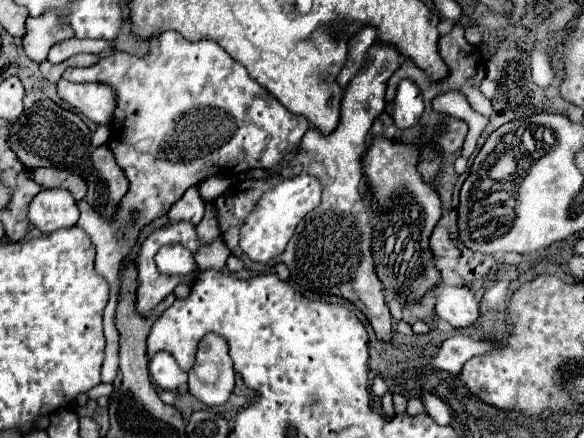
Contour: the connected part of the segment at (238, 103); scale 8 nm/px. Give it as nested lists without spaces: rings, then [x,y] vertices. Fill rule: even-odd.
[[[174,31],[162,33],[152,41],[150,55],[136,57],[120,51],[112,51],[102,57],[96,65],[90,67],[68,67],[62,75],[74,83],[104,83],[116,91],[116,109],[110,121],[110,137],[108,147],[116,157],[116,163],[122,167],[126,177],[130,179],[130,189],[124,195],[120,209],[112,221],[104,221],[92,211],[86,201],[80,201],[80,219],[76,227],[88,233],[90,241],[96,247],[96,271],[110,283],[110,301],[104,309],[104,337],[106,337],[106,359],[102,365],[102,383],[112,383],[118,373],[118,331],[114,325],[114,307],[118,299],[118,267],[126,257],[120,245],[120,231],[116,231],[116,223],[126,223],[128,215],[134,215],[134,227],[124,235],[130,245],[136,245],[136,239],[144,225],[168,213],[168,209],[186,193],[186,189],[206,181],[208,177],[234,177],[248,169],[270,169],[280,163],[280,159],[298,147],[302,135],[308,131],[308,121],[302,115],[290,113],[280,101],[264,91],[246,69],[236,63],[218,43],[214,41],[188,41]]]

